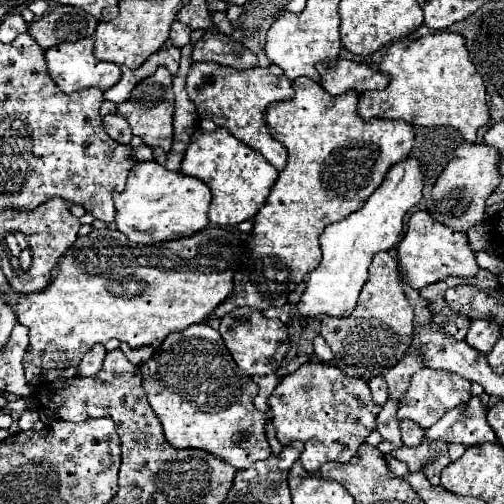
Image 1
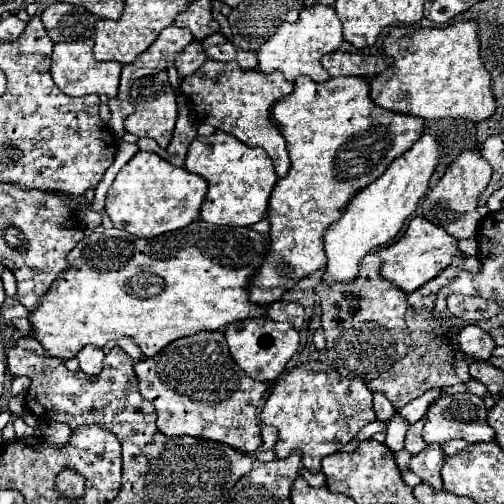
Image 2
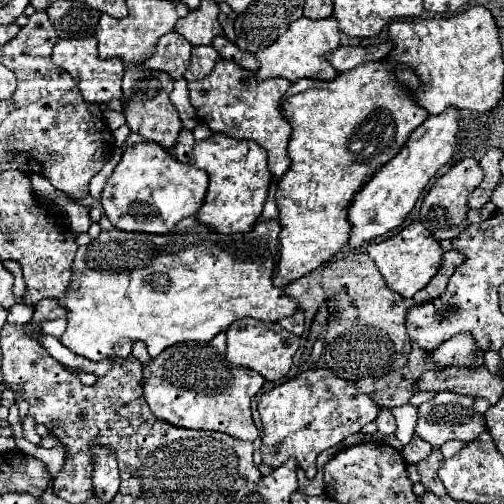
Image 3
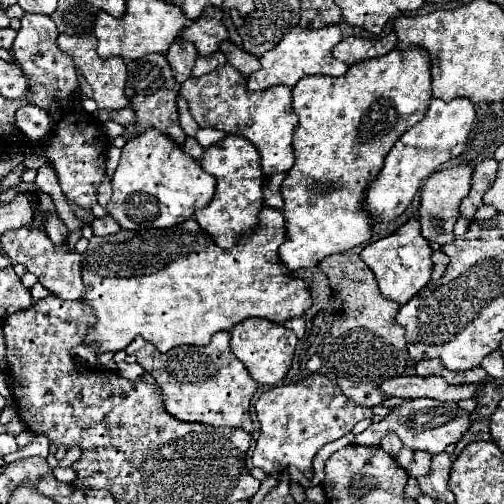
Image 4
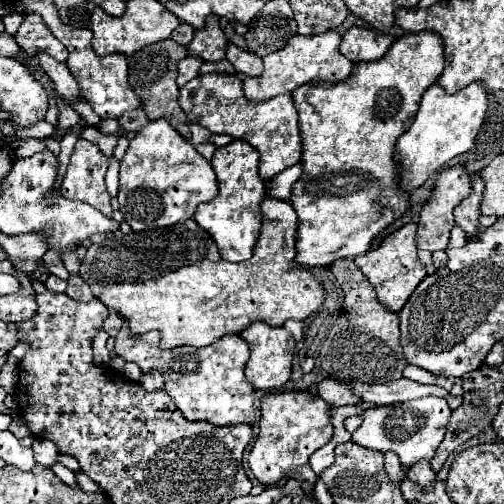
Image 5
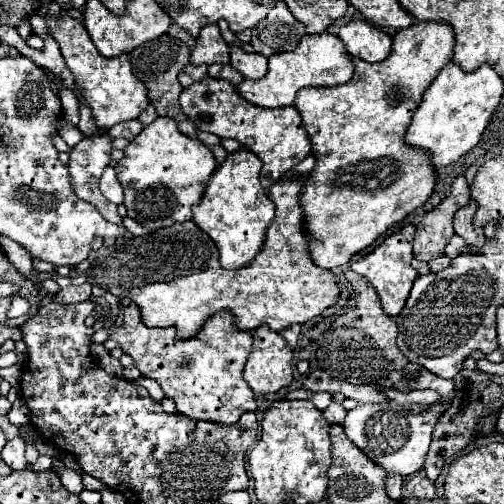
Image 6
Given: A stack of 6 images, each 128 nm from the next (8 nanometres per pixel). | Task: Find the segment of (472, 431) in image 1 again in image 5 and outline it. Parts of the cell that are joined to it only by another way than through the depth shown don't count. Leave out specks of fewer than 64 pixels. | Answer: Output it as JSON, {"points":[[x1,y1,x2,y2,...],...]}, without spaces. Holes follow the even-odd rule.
{"points":[[426,396,410,402,400,402,392,406,378,406,372,410,366,410,362,414,360,428,352,434,352,442,372,448,372,450,394,450,400,456,400,462,406,466,412,466,416,460,434,458,436,448,444,440,446,426,450,422,450,406,444,398]]}

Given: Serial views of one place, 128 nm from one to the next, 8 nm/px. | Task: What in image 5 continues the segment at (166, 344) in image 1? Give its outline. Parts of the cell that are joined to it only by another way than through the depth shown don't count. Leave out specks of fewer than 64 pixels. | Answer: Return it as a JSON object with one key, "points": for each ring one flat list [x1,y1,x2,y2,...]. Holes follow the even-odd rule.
{"points":[[124,326,116,336,114,352,126,362,136,362,142,372,158,370,164,376,164,390,174,400,176,408,186,420,206,420,214,426,254,426,254,388,244,378,244,366,250,358,250,350,238,334,228,334,204,348,178,346,172,350,160,350,158,332,148,332,144,336,128,336,128,328]]}

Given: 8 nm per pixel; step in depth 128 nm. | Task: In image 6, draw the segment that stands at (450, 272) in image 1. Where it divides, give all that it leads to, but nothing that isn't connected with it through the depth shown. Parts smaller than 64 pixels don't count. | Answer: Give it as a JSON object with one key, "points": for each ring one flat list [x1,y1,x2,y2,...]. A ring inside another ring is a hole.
{"points":[[404,226,402,230,390,234,378,248,374,248,370,254,362,256,360,260,352,262,350,268,354,272,358,272,360,276,364,276,378,292,382,308,388,316,398,316,400,310,406,304,406,298,410,294,410,288,414,284,414,280,418,278,418,272,412,268,412,238,414,238,414,226]]}

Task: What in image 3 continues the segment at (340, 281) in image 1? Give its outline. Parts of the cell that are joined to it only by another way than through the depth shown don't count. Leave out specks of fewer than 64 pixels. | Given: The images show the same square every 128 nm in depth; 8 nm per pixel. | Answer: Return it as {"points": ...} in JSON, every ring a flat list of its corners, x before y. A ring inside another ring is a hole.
{"points":[[448,108,442,114,428,116,428,120,412,132,412,136,408,138,406,146,398,152,398,156,392,158,386,166,382,166,374,174,374,178,354,196,352,206,348,210,348,220,352,224,348,246,352,250,398,228,404,222,404,218,418,202,430,178,436,174,438,168,442,168,452,158,452,152,456,148,456,134,458,134,456,108]]}

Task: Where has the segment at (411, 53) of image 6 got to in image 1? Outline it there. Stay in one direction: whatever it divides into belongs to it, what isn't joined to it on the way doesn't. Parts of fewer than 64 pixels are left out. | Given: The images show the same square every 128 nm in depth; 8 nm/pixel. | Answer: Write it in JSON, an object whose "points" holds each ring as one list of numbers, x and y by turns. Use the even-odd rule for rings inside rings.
{"points":[[296,78,294,82,294,98,286,102,276,102,266,110,266,124,268,132,274,140,286,146,288,150,288,164,280,172,268,200,254,216,254,228,248,238,248,252,252,258,246,258,240,268,234,272,234,290,232,294,216,308,206,324,214,318,222,318,230,310,238,306,250,306,258,310,268,310,272,306,284,306,288,302,290,292,306,278,306,274,316,268,320,262,320,246,318,236,320,232,338,220,344,220,348,214,362,208,368,196,382,184,386,172,398,164,400,160,408,158,414,132,410,124,400,120,370,120,364,122,356,114,358,96,328,96,318,82,310,78]]}

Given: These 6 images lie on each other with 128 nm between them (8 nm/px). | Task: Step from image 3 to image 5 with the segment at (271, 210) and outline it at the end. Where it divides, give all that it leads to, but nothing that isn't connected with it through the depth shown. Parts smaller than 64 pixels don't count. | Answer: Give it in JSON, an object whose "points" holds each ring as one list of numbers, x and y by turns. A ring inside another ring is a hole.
{"points":[[302,164,290,166,284,172,276,174,272,180,266,182,266,194,272,198,280,198,280,200,288,200,290,198,290,190,292,184,298,180,298,176,302,174]]}

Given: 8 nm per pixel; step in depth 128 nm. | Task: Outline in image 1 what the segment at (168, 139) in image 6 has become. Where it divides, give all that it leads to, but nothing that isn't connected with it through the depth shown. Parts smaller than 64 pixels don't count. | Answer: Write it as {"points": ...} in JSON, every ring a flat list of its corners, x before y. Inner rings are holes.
{"points":[[138,162,132,168,124,192,116,192,116,226,128,240,138,244,166,242,192,236,208,226,210,192,202,180,170,172,158,162]]}

